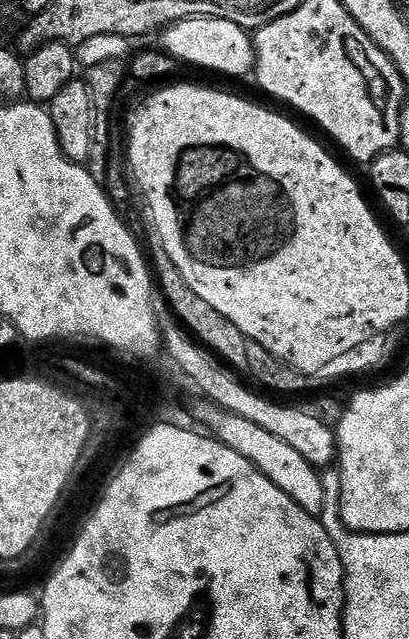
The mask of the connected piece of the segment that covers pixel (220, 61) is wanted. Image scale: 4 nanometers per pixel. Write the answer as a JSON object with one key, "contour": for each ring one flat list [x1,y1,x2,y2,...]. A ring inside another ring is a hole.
{"contour":[[183,19,162,32,162,50,184,65,192,63,223,75,247,75,255,70,255,44,244,28,224,19]]}

